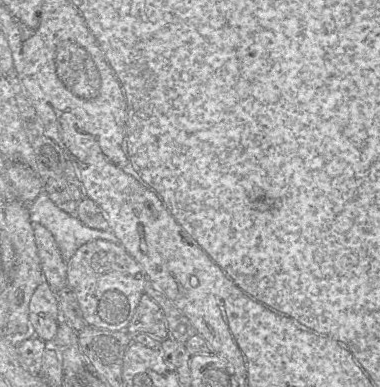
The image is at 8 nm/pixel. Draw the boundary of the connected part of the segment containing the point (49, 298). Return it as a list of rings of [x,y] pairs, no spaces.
[[[43,282],[35,289],[29,303],[29,321],[33,336],[45,342],[53,341],[60,320],[58,293]]]

